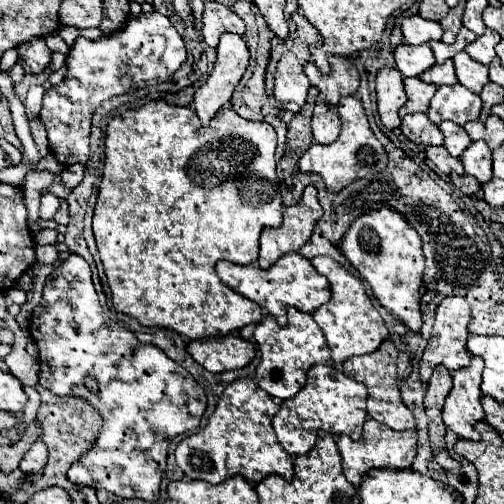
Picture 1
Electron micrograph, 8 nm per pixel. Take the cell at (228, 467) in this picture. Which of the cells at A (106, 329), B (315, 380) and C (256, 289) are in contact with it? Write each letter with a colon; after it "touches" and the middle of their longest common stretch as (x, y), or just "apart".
A: touches (195, 430)
B: touches (276, 435)
C: apart

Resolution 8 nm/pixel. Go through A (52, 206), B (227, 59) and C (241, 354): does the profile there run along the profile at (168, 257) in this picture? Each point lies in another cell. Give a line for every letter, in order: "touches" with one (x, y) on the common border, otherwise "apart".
A: apart
B: touches (210, 119)
C: touches (210, 336)

